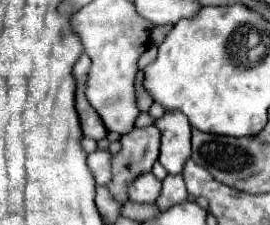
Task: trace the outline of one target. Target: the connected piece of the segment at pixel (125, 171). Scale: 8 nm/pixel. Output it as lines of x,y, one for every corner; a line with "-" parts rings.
150,125
144,129
132,129
120,139
122,149
112,157
112,181
108,183
110,193
126,203
126,185
142,171
150,171
158,159
160,131

